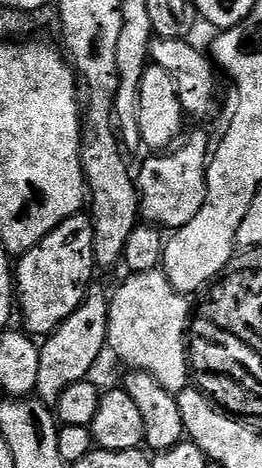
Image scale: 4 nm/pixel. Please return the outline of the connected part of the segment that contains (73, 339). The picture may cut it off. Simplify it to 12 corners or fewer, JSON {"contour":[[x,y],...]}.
{"contour":[[98,284],[42,339],[34,397],[54,408],[108,349]]}

